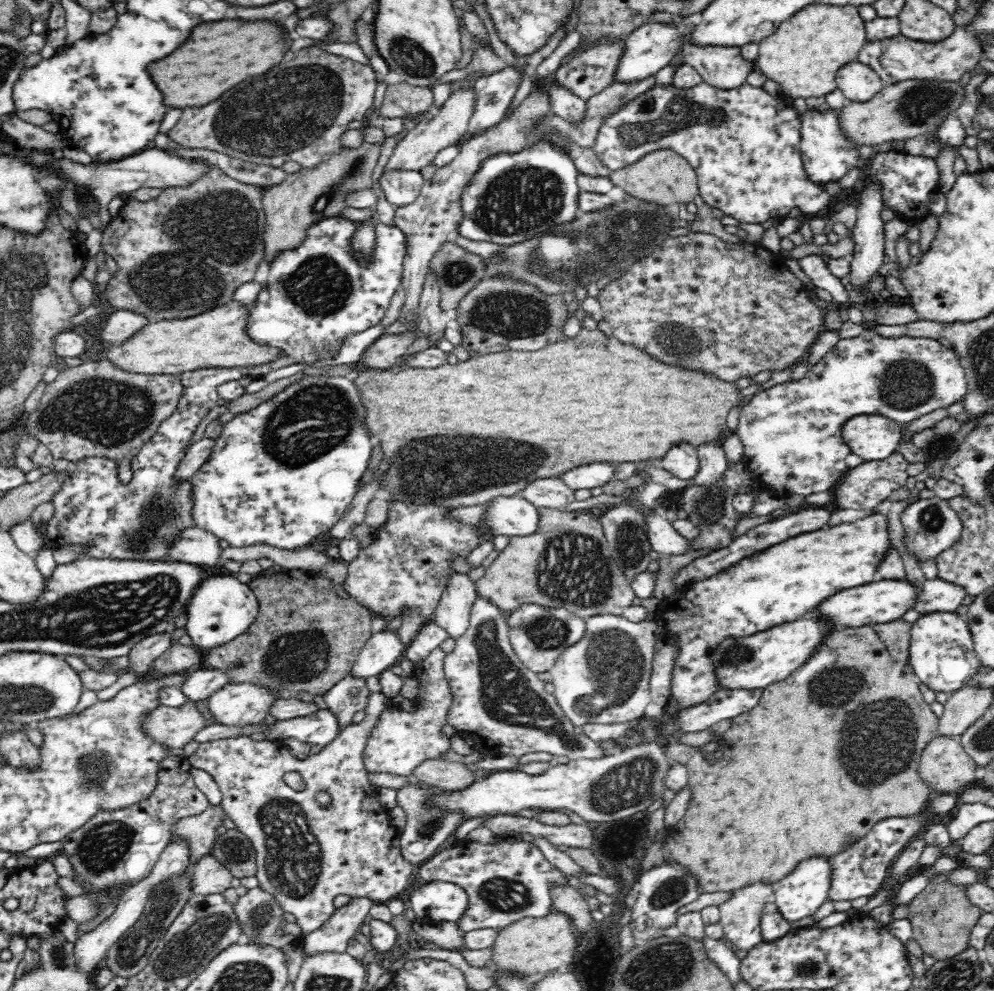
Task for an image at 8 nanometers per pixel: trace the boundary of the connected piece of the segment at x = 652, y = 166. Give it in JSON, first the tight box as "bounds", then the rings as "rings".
{"bounds":[611,149,699,208],"rings":[[[670,149],[651,152],[630,166],[613,171],[611,181],[624,192],[658,206],[671,208],[679,204],[690,204],[699,194],[697,176],[692,165],[677,152]]]}

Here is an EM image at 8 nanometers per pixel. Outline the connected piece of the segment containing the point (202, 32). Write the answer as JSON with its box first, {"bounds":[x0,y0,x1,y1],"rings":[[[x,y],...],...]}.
{"bounds":[148,22,291,108],"rings":[[[216,22],[216,24],[200,24],[190,32],[188,40],[176,48],[176,52],[156,60],[156,64],[148,66],[148,74],[152,82],[162,92],[164,106],[168,108],[202,108],[204,104],[212,104],[226,90],[240,84],[250,76],[258,76],[272,66],[277,65],[285,57],[291,44],[282,36],[281,26],[270,26],[264,22]]]}

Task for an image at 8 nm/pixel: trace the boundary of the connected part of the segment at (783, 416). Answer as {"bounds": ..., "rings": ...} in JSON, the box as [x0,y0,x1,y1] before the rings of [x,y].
{"bounds":[735,329,967,498],"rings":[[[869,329],[861,332],[860,336],[840,339],[816,366],[808,369],[806,378],[796,380],[796,382],[778,384],[778,386],[768,388],[768,390],[758,391],[752,400],[742,408],[735,433],[740,437],[744,446],[744,462],[753,473],[753,479],[761,478],[764,484],[771,487],[772,491],[778,493],[781,497],[797,495],[804,498],[812,494],[830,492],[840,482],[844,472],[849,470],[848,466],[844,464],[844,459],[851,453],[851,449],[843,442],[843,436],[841,435],[841,428],[848,419],[856,415],[882,415],[900,424],[904,422],[910,423],[912,420],[916,420],[916,418],[920,418],[920,416],[924,416],[924,414],[928,414],[937,408],[949,407],[954,402],[958,402],[958,400],[964,398],[966,391],[967,376],[965,375],[965,368],[960,364],[959,356],[955,349],[951,348],[947,343],[910,336],[884,338]]]}

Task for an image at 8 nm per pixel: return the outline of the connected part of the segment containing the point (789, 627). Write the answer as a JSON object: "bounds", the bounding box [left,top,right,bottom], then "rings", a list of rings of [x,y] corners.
{"bounds":[711,618,836,690],"rings":[[[817,618],[794,620],[750,636],[742,635],[722,639],[711,650],[711,663],[717,690],[764,690],[790,676],[812,656],[825,634],[836,627]]]}

